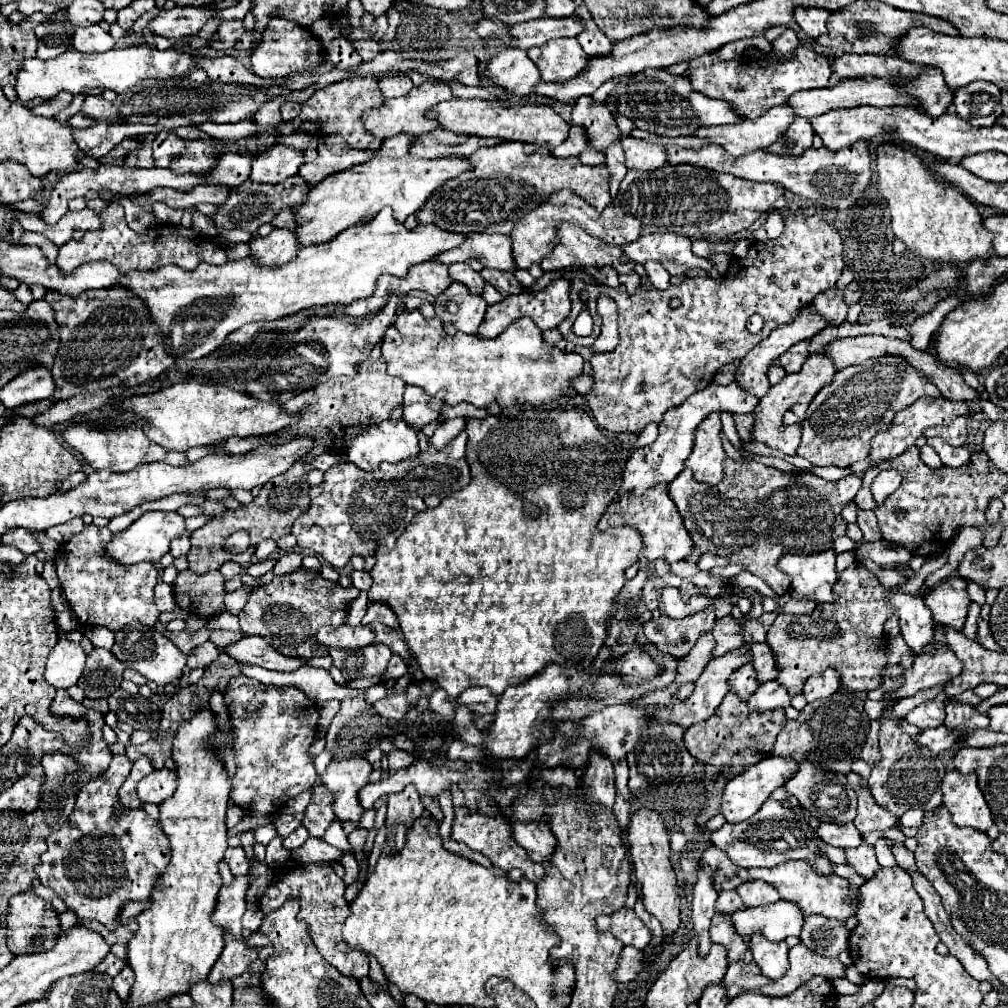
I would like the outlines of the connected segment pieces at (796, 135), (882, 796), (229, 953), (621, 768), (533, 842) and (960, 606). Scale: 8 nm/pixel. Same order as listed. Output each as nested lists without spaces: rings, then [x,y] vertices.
[[[795,118],[793,126],[789,126],[789,130],[785,130],[785,134],[781,138],[777,138],[777,142],[773,142],[773,146],[769,146],[769,152],[801,156],[801,154],[805,154],[805,150],[811,148],[811,142],[813,142],[813,128],[811,128],[809,120]]]
[[[881,714],[881,732],[879,732],[879,748],[881,748],[881,762],[873,768],[873,774],[869,778],[869,790],[875,798],[875,802],[885,808],[885,810],[891,810],[895,812],[897,816],[903,816],[909,808],[921,808],[921,810],[933,810],[937,806],[941,806],[943,802],[943,794],[941,794],[941,780],[943,776],[953,770],[953,758],[949,752],[945,754],[929,754],[929,750],[917,746],[913,742],[911,736],[907,736],[901,728],[899,728],[899,722],[903,718],[891,718],[887,714]]]
[[[227,934],[225,948],[219,956],[219,960],[213,964],[213,970],[209,972],[209,982],[219,982],[221,978],[233,978],[243,974],[249,964],[257,960],[257,948],[249,946],[245,940],[235,940]]]
[[[622,758],[614,763],[615,788],[617,794],[624,796],[625,800],[631,800],[631,793],[628,788],[629,765],[626,758]]]
[[[513,822],[511,824],[515,842],[525,848],[529,858],[537,864],[543,864],[543,858],[549,856],[555,848],[555,838],[551,828],[543,822]]]
[[[961,576],[945,578],[925,596],[925,606],[933,612],[935,622],[955,630],[963,628],[969,604],[971,600],[967,596],[967,580]]]

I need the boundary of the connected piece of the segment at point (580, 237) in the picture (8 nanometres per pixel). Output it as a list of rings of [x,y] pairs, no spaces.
[[[563,222],[559,226],[559,244],[553,248],[553,252],[549,254],[549,258],[543,258],[539,262],[539,266],[545,272],[551,270],[561,270],[561,268],[569,268],[573,264],[581,264],[581,266],[613,266],[619,274],[623,272],[633,272],[633,262],[621,264],[621,248],[609,246],[607,242],[601,242],[593,236],[589,236],[585,230],[581,230],[579,226],[573,226],[569,222]]]

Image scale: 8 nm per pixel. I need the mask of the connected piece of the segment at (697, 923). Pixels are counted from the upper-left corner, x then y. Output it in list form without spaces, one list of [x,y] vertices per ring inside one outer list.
[[[709,866],[699,868],[699,880],[693,886],[693,902],[691,902],[691,912],[693,912],[693,926],[699,934],[699,954],[707,954],[711,948],[711,938],[709,938],[709,926],[711,918],[717,912],[715,910],[717,902],[717,890],[713,888],[713,870]]]

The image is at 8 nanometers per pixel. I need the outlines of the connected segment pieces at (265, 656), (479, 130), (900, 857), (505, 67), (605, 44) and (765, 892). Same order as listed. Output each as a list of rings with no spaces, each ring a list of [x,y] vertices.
[[[243,636],[239,642],[223,648],[231,658],[247,664],[257,664],[267,670],[277,670],[277,672],[293,672],[307,664],[311,658],[289,658],[281,652],[277,652],[265,638],[261,636]]]
[[[447,100],[433,110],[429,110],[429,118],[437,120],[441,128],[451,130],[455,134],[467,134],[467,136],[481,136],[481,138],[501,138],[501,140],[515,140],[515,142],[525,142],[525,144],[539,144],[539,146],[559,146],[565,142],[569,126],[565,120],[561,120],[559,114],[553,112],[549,106],[535,106],[535,104],[525,104],[525,106],[511,106],[511,108],[501,108],[499,104],[485,102],[485,100]]]
[[[893,844],[891,846],[891,852],[893,852],[893,856],[895,856],[895,860],[897,860],[897,864],[901,868],[917,868],[915,856],[903,844]]]
[[[517,48],[497,52],[487,62],[485,76],[493,86],[503,88],[509,96],[527,96],[541,80],[537,66],[529,62],[527,52]]]
[[[581,4],[581,6],[577,8],[577,14],[575,14],[575,16],[583,22],[583,32],[577,34],[577,40],[579,40],[579,44],[583,46],[583,50],[585,50],[589,56],[599,56],[599,54],[609,52],[613,44],[605,34],[603,34],[601,28],[593,22],[593,16],[589,16],[585,4]]]
[[[753,880],[753,882],[745,882],[741,886],[737,886],[739,896],[743,898],[745,906],[763,906],[767,902],[777,902],[779,894],[773,886],[769,886],[767,882],[761,880]]]

